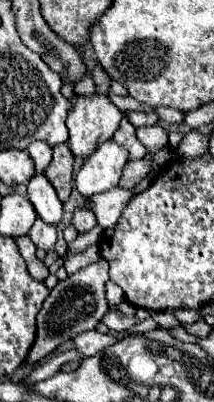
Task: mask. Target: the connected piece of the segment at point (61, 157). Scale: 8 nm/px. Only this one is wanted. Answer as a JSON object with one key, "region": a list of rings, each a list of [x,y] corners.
{"region":[[[59,144],[53,148],[53,160],[45,168],[45,176],[51,182],[51,186],[57,190],[57,196],[61,202],[65,202],[71,194],[73,186],[73,154],[69,152],[67,144]]]}

